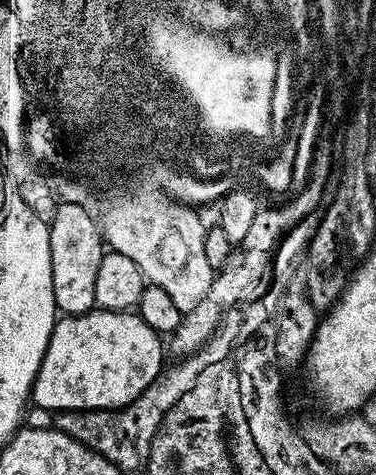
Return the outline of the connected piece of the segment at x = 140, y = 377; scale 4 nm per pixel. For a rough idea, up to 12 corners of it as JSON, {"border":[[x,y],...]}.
{"border":[[131,311],[56,318],[30,402],[129,405],[164,370]]}

